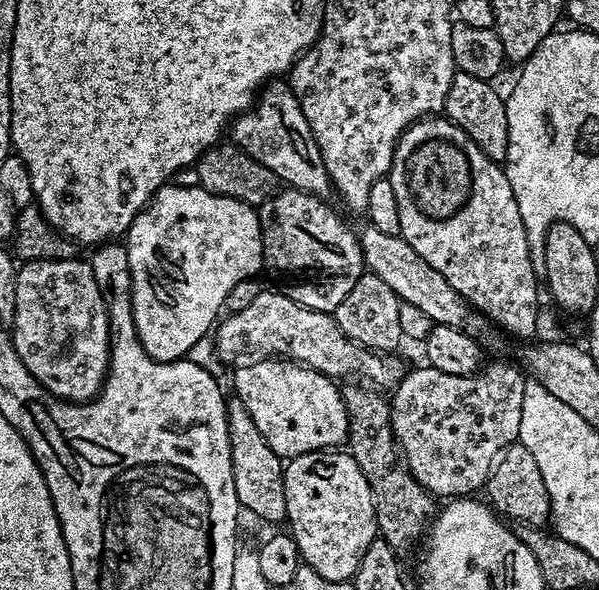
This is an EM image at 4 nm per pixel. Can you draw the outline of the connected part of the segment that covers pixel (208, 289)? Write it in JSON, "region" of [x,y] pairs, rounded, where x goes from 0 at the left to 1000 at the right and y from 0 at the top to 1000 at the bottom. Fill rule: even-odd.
{"region":[[[282,308],[265,319],[255,331],[247,347],[224,369],[224,376],[210,395],[210,419],[217,437],[217,471],[220,473],[220,517],[224,519],[224,553],[244,600],[259,610],[306,610],[314,602],[317,586],[324,580],[342,575],[356,561],[364,537],[369,534],[377,498],[384,498],[386,488],[406,475],[422,473],[427,459],[441,454],[441,419],[437,417],[437,397],[434,395],[434,361],[426,351],[402,339],[366,332],[347,325],[337,317],[322,315],[312,319],[307,312]]]}

